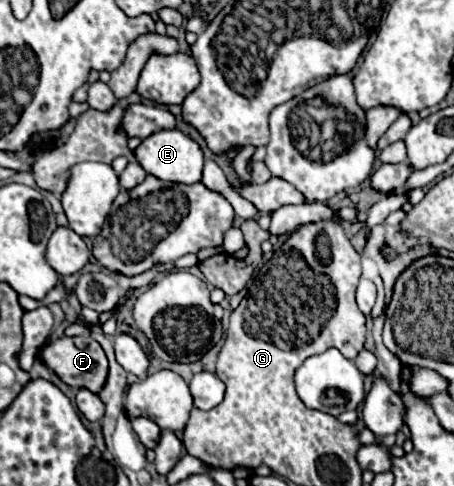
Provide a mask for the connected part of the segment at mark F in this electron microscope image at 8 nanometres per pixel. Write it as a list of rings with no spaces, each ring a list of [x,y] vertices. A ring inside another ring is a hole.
[[[61,337],[39,349],[39,357],[59,375],[59,379],[71,387],[85,387],[93,393],[99,393],[107,381],[107,355],[103,347],[93,337]]]

